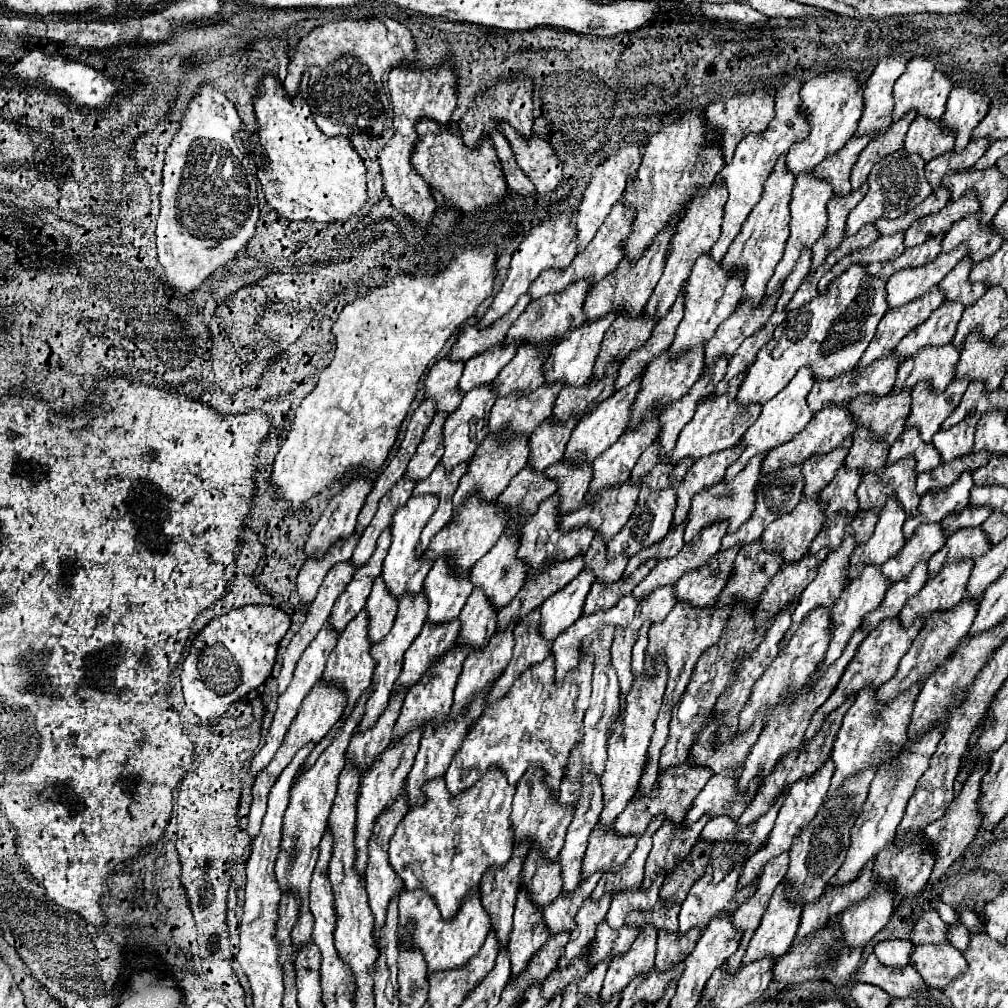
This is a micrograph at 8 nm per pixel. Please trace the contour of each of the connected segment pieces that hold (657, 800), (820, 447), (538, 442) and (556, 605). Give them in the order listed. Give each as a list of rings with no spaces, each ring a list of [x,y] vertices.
[[[689,761],[683,763],[681,767],[671,767],[667,769],[663,775],[659,775],[655,789],[651,793],[647,793],[641,799],[631,799],[629,805],[625,807],[625,813],[621,813],[621,817],[617,817],[613,831],[617,835],[641,835],[647,827],[649,821],[653,821],[653,817],[657,817],[659,813],[663,813],[665,817],[669,817],[669,821],[673,821],[673,825],[681,825],[685,821],[685,815],[689,813],[697,793],[701,793],[701,789],[705,787],[705,783],[711,779],[711,769],[701,769],[701,767],[691,767]]]
[[[829,407],[829,409],[823,409],[813,421],[809,421],[809,425],[797,433],[797,437],[793,437],[791,441],[787,441],[787,445],[779,445],[777,449],[769,451],[765,457],[763,457],[763,469],[761,469],[761,475],[759,475],[759,481],[757,481],[757,487],[761,487],[761,481],[763,477],[767,477],[769,473],[773,473],[775,469],[779,469],[781,465],[803,465],[807,459],[815,457],[815,455],[825,455],[825,453],[831,453],[833,449],[837,449],[839,445],[843,445],[843,441],[851,435],[853,431],[853,421],[849,417],[849,411],[847,407]]]
[[[547,419],[543,425],[537,427],[533,437],[529,439],[529,467],[533,471],[545,471],[549,465],[563,459],[565,445],[569,441],[569,435],[577,421],[553,425],[553,419]]]
[[[579,573],[569,585],[565,585],[561,591],[551,595],[541,605],[541,623],[539,623],[539,635],[553,643],[577,617],[581,617],[581,609],[585,603],[585,597],[593,585],[595,577],[593,573]]]

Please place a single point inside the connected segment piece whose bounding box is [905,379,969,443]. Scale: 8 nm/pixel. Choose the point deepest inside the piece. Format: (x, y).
(928, 410)

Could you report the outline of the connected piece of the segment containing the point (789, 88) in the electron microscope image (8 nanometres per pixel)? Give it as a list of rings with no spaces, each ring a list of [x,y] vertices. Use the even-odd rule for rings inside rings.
[[[791,79],[783,89],[777,91],[777,95],[775,95],[775,117],[769,123],[767,131],[761,133],[761,135],[743,137],[741,145],[737,145],[737,149],[735,149],[733,161],[729,165],[725,165],[719,171],[719,175],[715,177],[717,185],[725,185],[727,191],[729,191],[729,199],[725,203],[725,213],[723,213],[721,237],[719,237],[719,241],[713,245],[713,249],[709,253],[715,263],[719,263],[725,257],[729,245],[733,243],[737,233],[741,231],[741,225],[745,223],[747,215],[751,213],[751,209],[761,199],[765,179],[769,177],[773,165],[777,165],[777,159],[781,155],[785,155],[791,149],[793,143],[803,141],[805,135],[809,133],[809,125],[807,125],[805,117],[799,113],[799,89],[801,89],[801,83],[797,79]]]

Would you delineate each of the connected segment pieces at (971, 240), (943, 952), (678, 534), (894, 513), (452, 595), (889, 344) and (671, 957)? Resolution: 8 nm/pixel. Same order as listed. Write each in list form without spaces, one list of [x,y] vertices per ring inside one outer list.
[[[975,213],[975,215],[969,215],[969,217],[957,221],[947,231],[947,235],[941,243],[941,253],[949,253],[957,245],[965,245],[967,257],[971,259],[973,265],[981,263],[983,259],[997,253],[1003,239],[1001,239],[1001,235],[991,231],[991,227],[981,227],[979,217],[981,217],[981,213]]]
[[[915,945],[911,963],[919,975],[937,989],[943,989],[953,977],[965,973],[965,957],[953,945]]]
[[[685,523],[679,525],[677,529],[673,529],[671,533],[667,533],[665,541],[661,541],[661,545],[653,545],[649,551],[647,551],[647,559],[649,557],[657,557],[657,561],[661,559],[669,559],[669,557],[675,557],[679,553],[679,549],[685,545],[683,543],[683,529],[685,529]]]
[[[889,497],[885,509],[879,515],[879,521],[875,525],[873,537],[863,545],[861,559],[865,565],[877,565],[881,567],[889,557],[895,557],[897,551],[903,549],[903,523],[905,513],[895,497]]]
[[[445,559],[435,561],[425,579],[427,597],[427,621],[433,625],[443,625],[445,621],[457,619],[465,601],[469,599],[473,585],[465,577],[455,577]]]
[[[935,287],[925,297],[917,299],[917,301],[911,301],[909,305],[903,305],[903,307],[893,309],[889,313],[885,313],[885,317],[877,325],[877,333],[875,333],[873,341],[865,349],[865,353],[863,353],[861,361],[859,361],[859,365],[855,367],[853,375],[861,375],[873,361],[877,361],[879,357],[883,357],[885,353],[891,353],[895,349],[895,345],[905,337],[905,333],[909,333],[917,325],[925,323],[931,317],[931,313],[941,303],[943,303],[943,295]]]
[[[693,927],[685,935],[677,933],[659,933],[657,937],[657,955],[655,955],[655,971],[665,971],[673,961],[679,957],[679,960],[685,960],[689,955],[701,935],[699,927]]]

